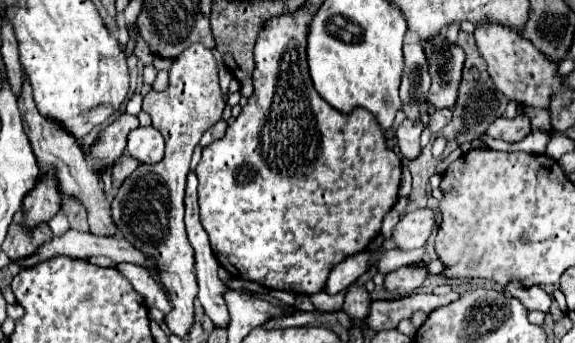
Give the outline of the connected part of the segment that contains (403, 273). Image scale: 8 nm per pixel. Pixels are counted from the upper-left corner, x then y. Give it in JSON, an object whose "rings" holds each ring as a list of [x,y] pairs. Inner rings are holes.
{"rings":[[[402,266],[390,274],[386,274],[384,280],[384,288],[390,292],[400,292],[402,294],[410,294],[414,292],[418,286],[422,286],[422,282],[428,278],[428,270],[422,266]]]}

